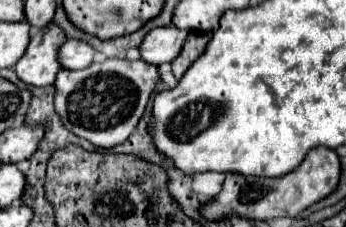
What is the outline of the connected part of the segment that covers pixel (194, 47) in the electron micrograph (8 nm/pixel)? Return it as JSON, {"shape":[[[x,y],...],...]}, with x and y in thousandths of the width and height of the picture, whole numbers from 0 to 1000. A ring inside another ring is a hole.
{"shape":[[[552,145],[546,154],[546,172],[529,198],[529,225],[500,269],[506,348],[523,348],[535,330],[535,313],[558,286],[558,269],[569,269],[587,242],[598,189],[604,189],[604,145]]]}

